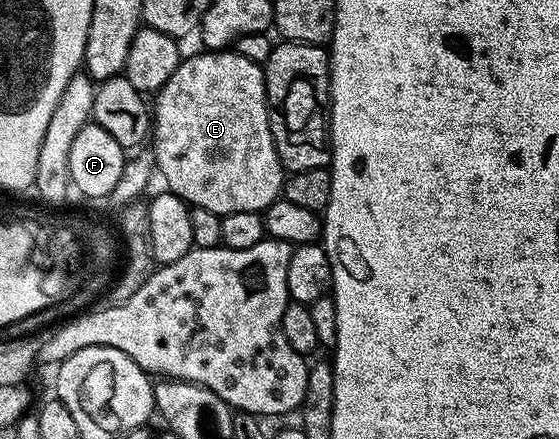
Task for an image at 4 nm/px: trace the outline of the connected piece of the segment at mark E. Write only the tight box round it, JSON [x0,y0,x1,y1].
[152,51,284,215]

